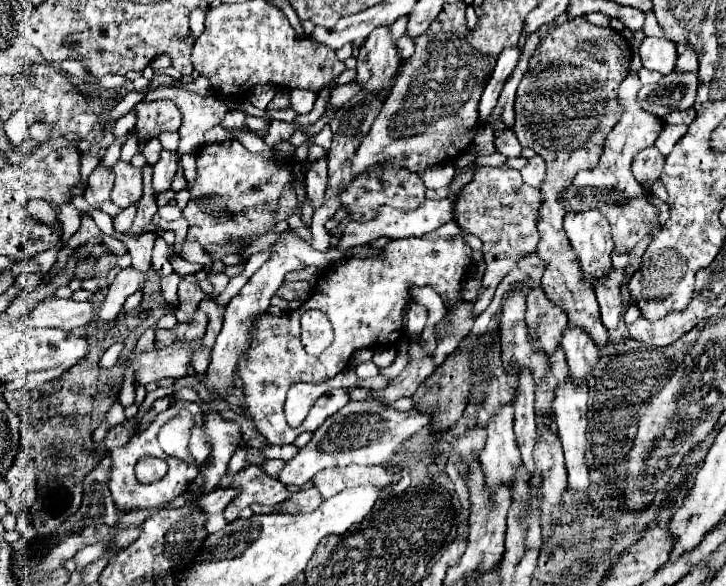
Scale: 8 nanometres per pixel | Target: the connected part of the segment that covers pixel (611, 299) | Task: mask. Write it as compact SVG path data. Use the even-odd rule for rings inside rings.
M613 269L611 275L607 277L607 285L601 285L595 289L597 301L601 307L601 319L603 327L607 331L615 331L623 313L623 299L621 299L621 283L625 281L625 271L623 269Z

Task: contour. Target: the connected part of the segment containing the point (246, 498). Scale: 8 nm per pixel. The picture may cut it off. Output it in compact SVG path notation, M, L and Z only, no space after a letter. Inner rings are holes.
M249 465L243 471L239 471L235 475L233 485L239 487L241 493L227 505L225 509L227 521L235 521L239 517L239 511L253 503L277 505L291 497L291 491L287 489L287 485L267 475L259 465Z

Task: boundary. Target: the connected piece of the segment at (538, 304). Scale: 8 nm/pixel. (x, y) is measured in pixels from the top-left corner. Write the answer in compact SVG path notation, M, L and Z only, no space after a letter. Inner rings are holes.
M531 289L527 295L527 313L525 313L527 329L531 341L547 355L551 357L555 349L561 343L563 331L567 327L567 313L559 309L555 303L551 303L543 289Z

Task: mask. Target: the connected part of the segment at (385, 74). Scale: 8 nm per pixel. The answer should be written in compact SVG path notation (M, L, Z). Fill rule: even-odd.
M381 25L381 27L371 31L371 35L365 39L365 45L357 53L357 77L355 79L361 81L365 89L377 93L379 89L389 87L391 77L397 71L399 63L401 63L401 57L397 53L397 43L391 37L391 27L389 25Z

